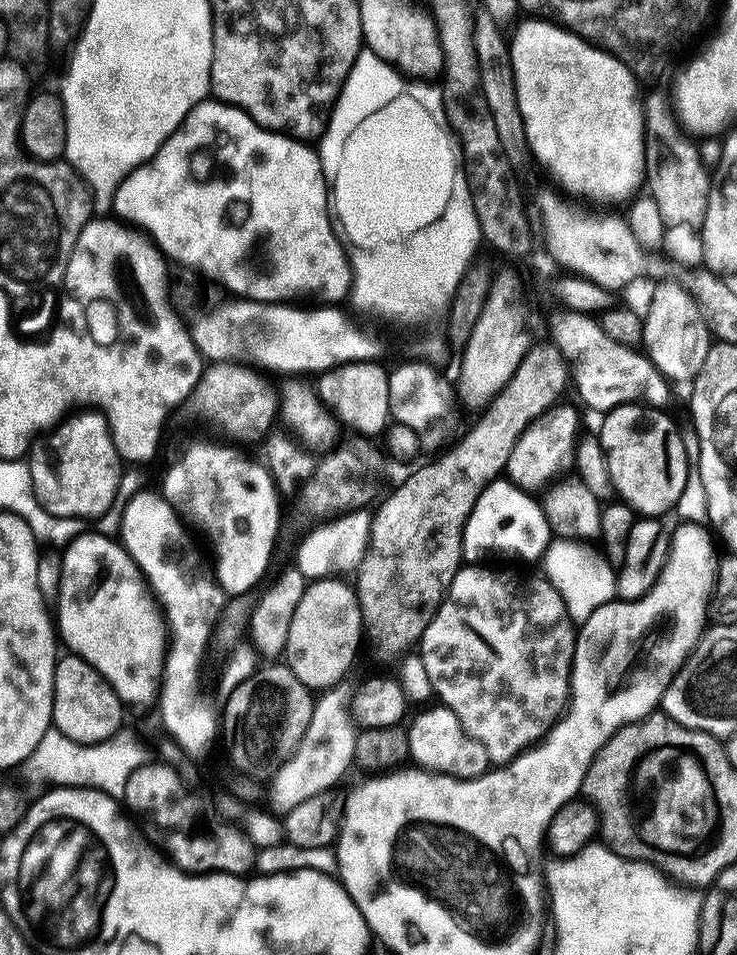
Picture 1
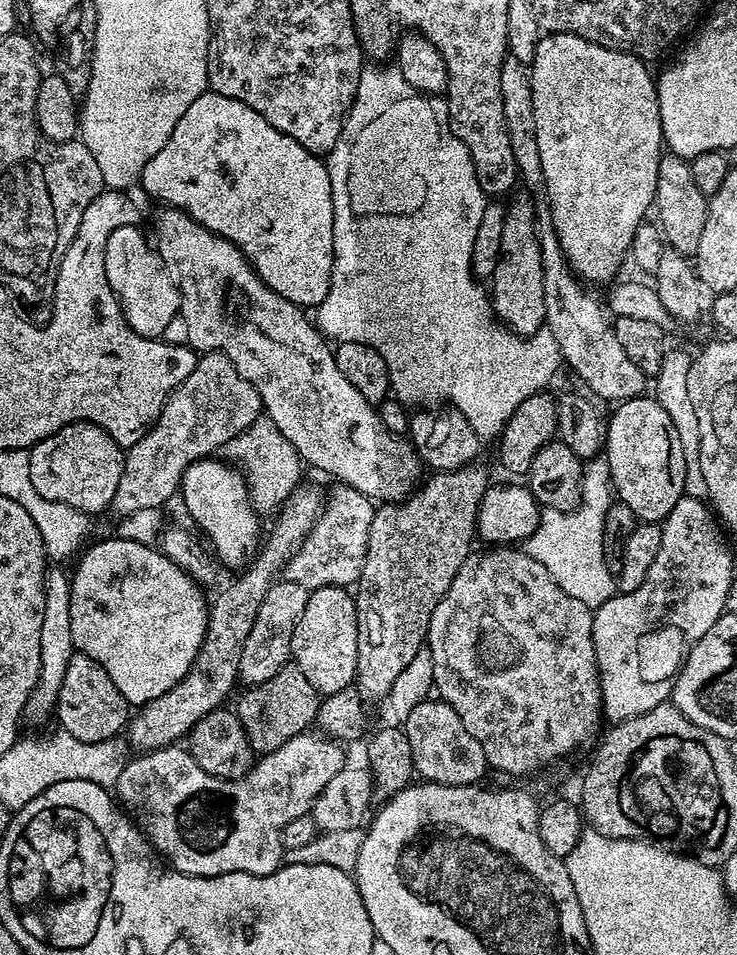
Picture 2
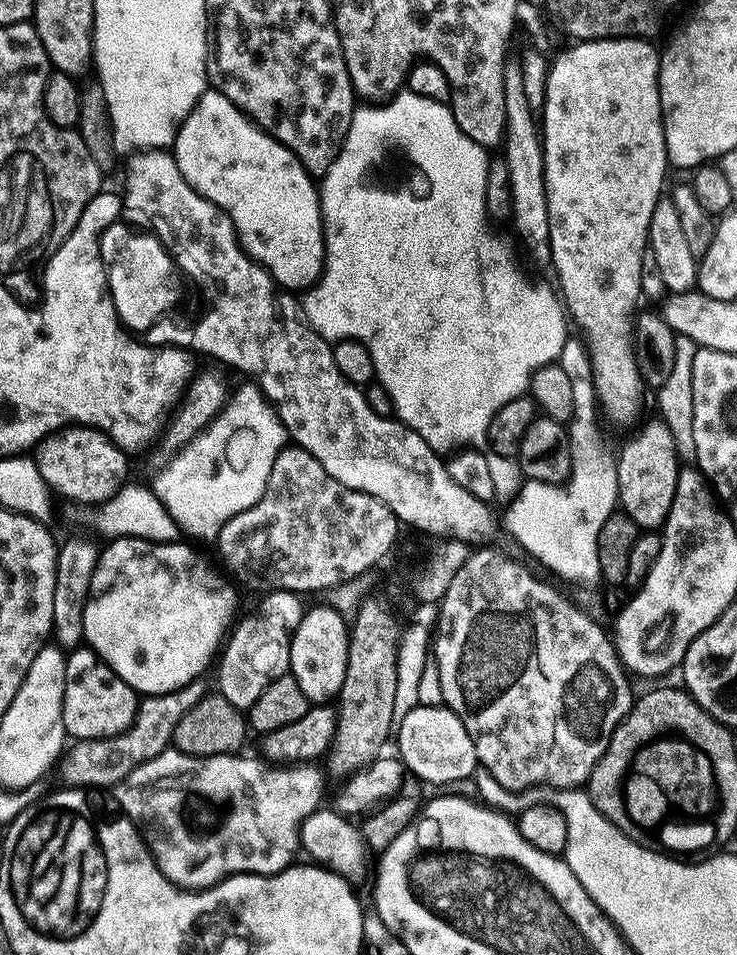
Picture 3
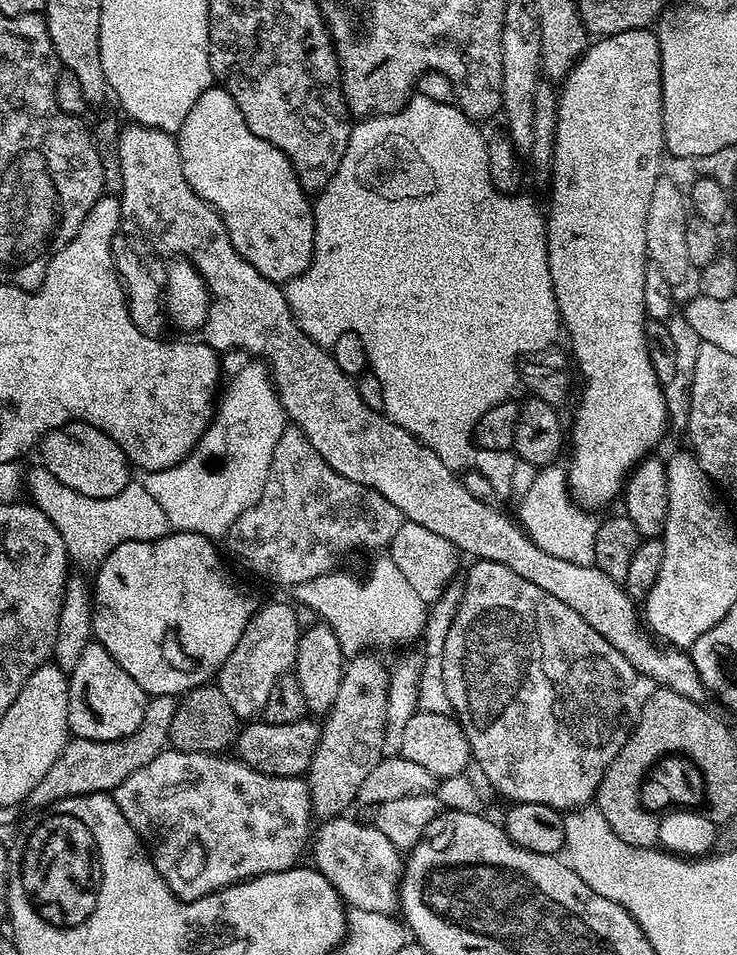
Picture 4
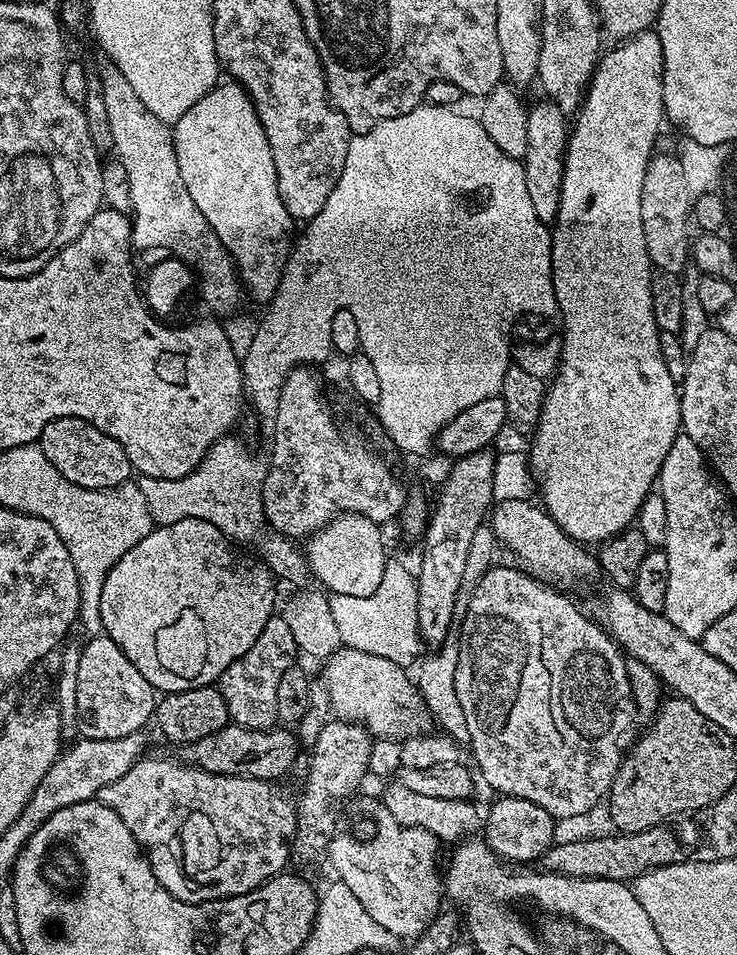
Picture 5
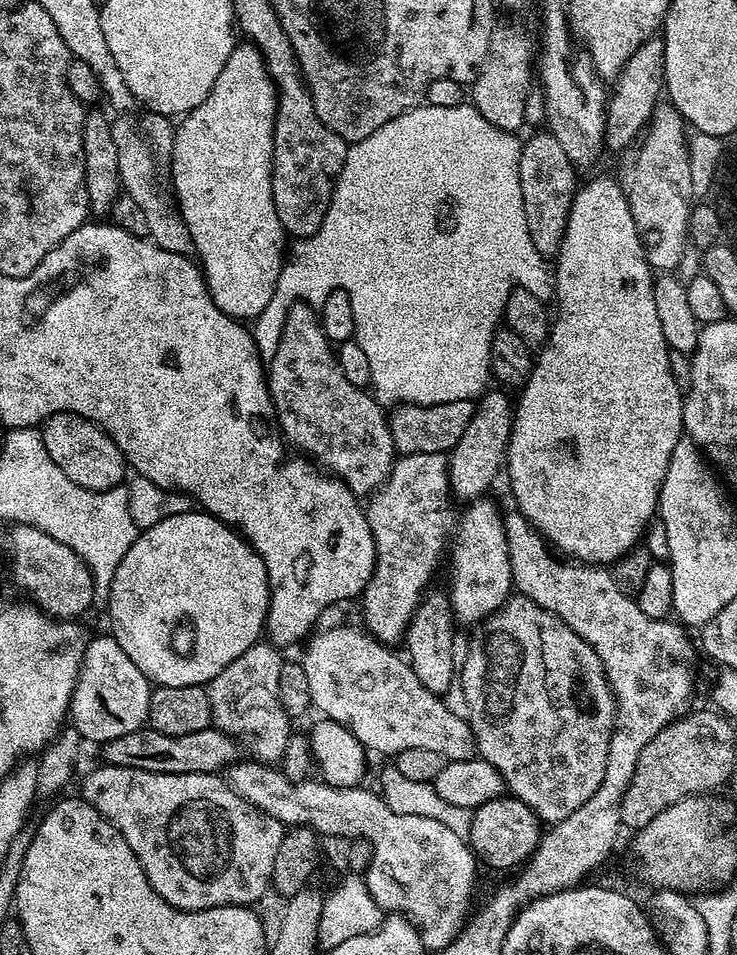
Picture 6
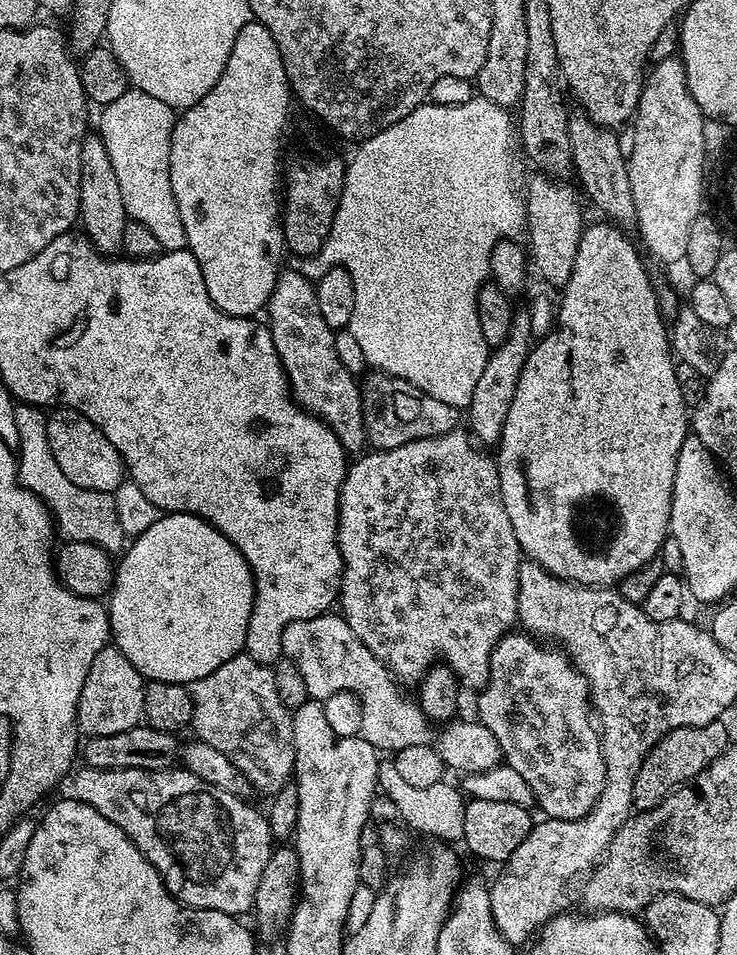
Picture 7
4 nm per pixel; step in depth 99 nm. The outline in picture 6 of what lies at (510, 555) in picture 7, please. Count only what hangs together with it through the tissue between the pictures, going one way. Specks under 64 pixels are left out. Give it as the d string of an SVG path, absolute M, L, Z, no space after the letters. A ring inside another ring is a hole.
M415 452L409 456L401 455L392 466L388 479L371 493L366 500L368 525L374 538L376 565L370 582L364 588L364 624L371 635L382 644L396 646L405 639L408 623L412 620L416 608L429 587L432 575L440 568L440 559L444 556L444 547L448 544L448 535L456 528L456 545L452 548L452 615L461 625L475 626L494 614L513 595L512 575L510 574L510 550L506 542L504 516L496 509L496 504L489 498L471 501L456 524L456 512L452 509L454 497L452 487L448 485L448 456L443 452L422 454Z

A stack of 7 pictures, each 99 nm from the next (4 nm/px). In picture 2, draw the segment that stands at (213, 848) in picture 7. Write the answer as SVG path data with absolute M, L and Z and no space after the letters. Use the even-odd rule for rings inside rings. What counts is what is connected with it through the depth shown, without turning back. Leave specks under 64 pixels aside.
M323 734L312 735L295 736L290 738L290 742L286 742L286 746L278 746L278 750L263 753L253 763L252 769L244 776L239 776L236 780L223 780L221 776L215 776L206 770L202 770L202 766L198 766L198 762L194 762L191 754L180 746L160 748L157 752L145 752L137 755L135 757L137 760L129 759L125 763L122 774L118 774L118 782L114 785L114 792L122 805L123 811L131 817L136 827L144 833L144 839L156 849L157 853L175 871L185 872L188 876L221 876L231 872L268 876L271 872L275 872L277 868L281 867L282 861L285 859L284 828L290 822L294 822L294 818L302 818L309 815L312 810L312 801L318 798L318 794L322 794L322 790L326 790L326 782L330 782L330 778L334 778L334 774L338 774L338 770L346 767L344 752L340 749L343 747L337 741L329 740Z

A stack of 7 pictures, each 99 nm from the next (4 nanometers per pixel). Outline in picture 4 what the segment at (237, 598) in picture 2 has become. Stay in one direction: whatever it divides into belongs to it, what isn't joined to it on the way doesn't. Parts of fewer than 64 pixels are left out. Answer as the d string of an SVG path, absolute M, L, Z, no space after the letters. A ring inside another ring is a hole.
M153 696L148 701L148 709L142 718L142 726L134 734L117 740L82 740L72 738L67 741L53 766L39 779L34 790L30 791L27 807L43 810L54 802L66 798L85 796L95 792L111 793L123 780L130 778L134 770L154 762L160 752L169 747L170 722L174 722L174 710L178 700L174 696Z

